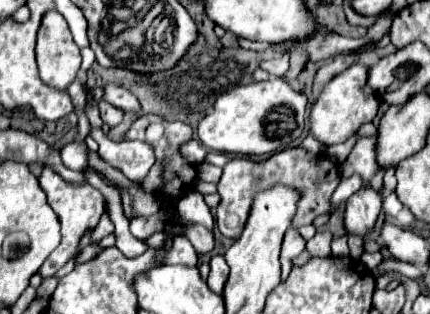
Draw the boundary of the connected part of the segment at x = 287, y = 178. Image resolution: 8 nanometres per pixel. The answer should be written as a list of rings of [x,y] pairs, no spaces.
[[[288,147],[280,153],[274,153],[272,157],[268,157],[266,161],[252,161],[252,159],[232,159],[226,167],[224,173],[218,181],[218,193],[220,193],[220,205],[218,205],[218,229],[224,237],[236,239],[240,235],[240,229],[234,233],[232,229],[238,227],[236,223],[246,223],[248,213],[250,213],[250,205],[252,205],[252,197],[258,191],[264,191],[268,187],[272,187],[274,183],[284,183],[290,187],[296,187],[298,191],[302,191],[302,199],[298,201],[298,217],[294,217],[292,227],[302,227],[304,223],[312,223],[314,217],[318,215],[328,215],[332,213],[332,193],[336,191],[338,183],[340,183],[340,167],[334,165],[334,161],[326,155],[314,155],[310,151],[306,151],[304,147]]]

